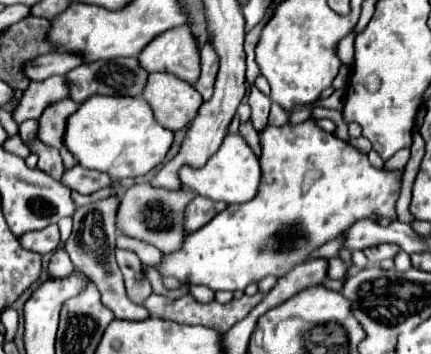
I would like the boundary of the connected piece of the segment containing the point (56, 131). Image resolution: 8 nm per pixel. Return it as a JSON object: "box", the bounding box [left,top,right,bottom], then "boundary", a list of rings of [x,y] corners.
{"box":[38,98,78,148],"boundary":[[[70,98],[66,100],[60,100],[52,106],[48,106],[40,118],[40,130],[38,130],[38,136],[44,144],[48,146],[54,146],[54,148],[62,148],[64,142],[62,142],[62,136],[64,136],[64,124],[68,120],[68,116],[72,116],[74,112],[78,110],[78,104]]]}

